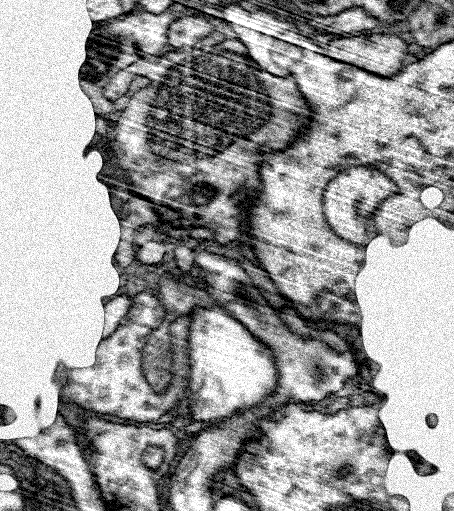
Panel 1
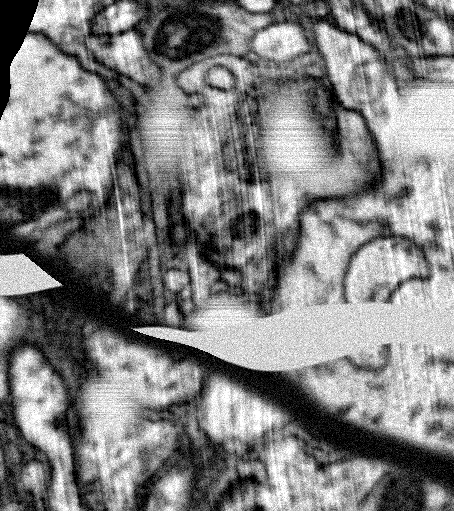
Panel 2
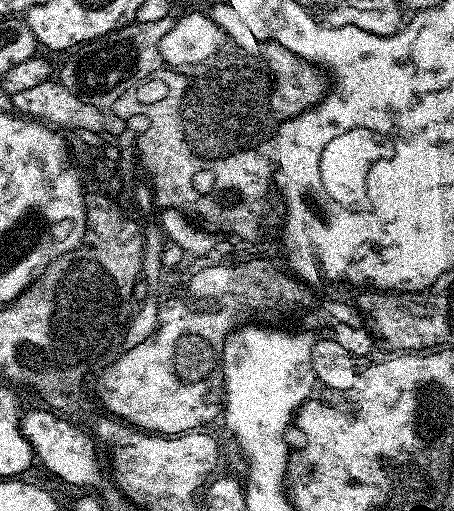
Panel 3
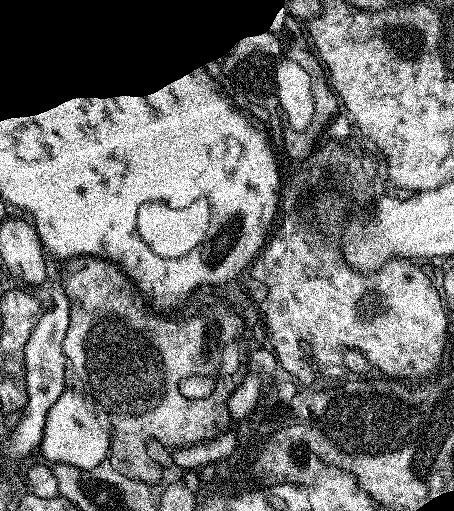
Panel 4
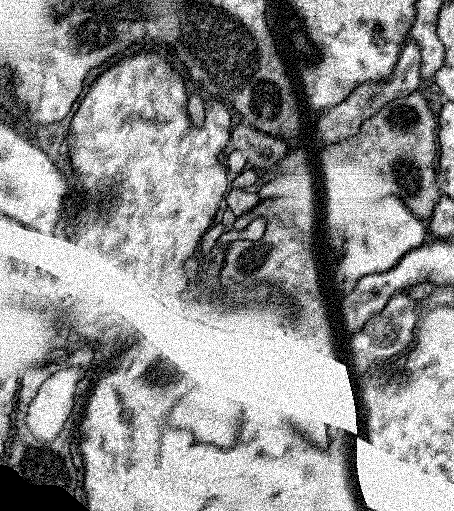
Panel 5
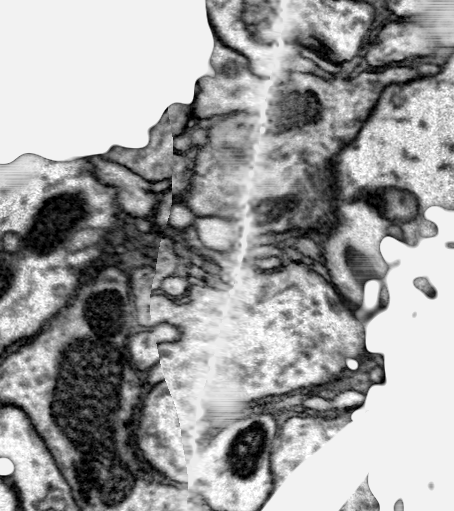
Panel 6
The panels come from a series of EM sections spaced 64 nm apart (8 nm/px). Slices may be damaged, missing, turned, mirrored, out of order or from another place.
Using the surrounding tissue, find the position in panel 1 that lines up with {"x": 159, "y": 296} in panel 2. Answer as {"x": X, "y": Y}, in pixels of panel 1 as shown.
{"x": 144, "y": 265}

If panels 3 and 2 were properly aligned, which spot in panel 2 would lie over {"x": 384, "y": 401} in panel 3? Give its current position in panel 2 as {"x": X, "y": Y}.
{"x": 356, "y": 497}

